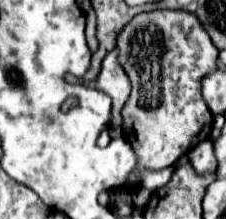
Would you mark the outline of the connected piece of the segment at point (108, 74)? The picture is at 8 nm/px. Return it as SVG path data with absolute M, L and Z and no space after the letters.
M110 52L104 58L102 72L98 76L96 88L106 92L112 98L112 120L110 120L110 126L122 128L120 112L124 108L124 102L128 100L128 94L130 94L130 80L128 80L126 72L122 70L122 66L118 64L116 52Z

